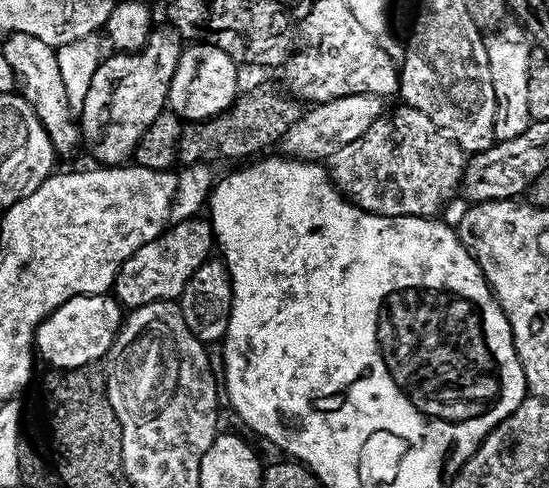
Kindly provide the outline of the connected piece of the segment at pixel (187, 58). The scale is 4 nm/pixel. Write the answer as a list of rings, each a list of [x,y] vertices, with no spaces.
[[[189,44],[182,49],[175,72],[171,76],[168,109],[191,122],[204,122],[221,113],[239,93],[237,86],[238,63],[227,52],[208,44]]]

